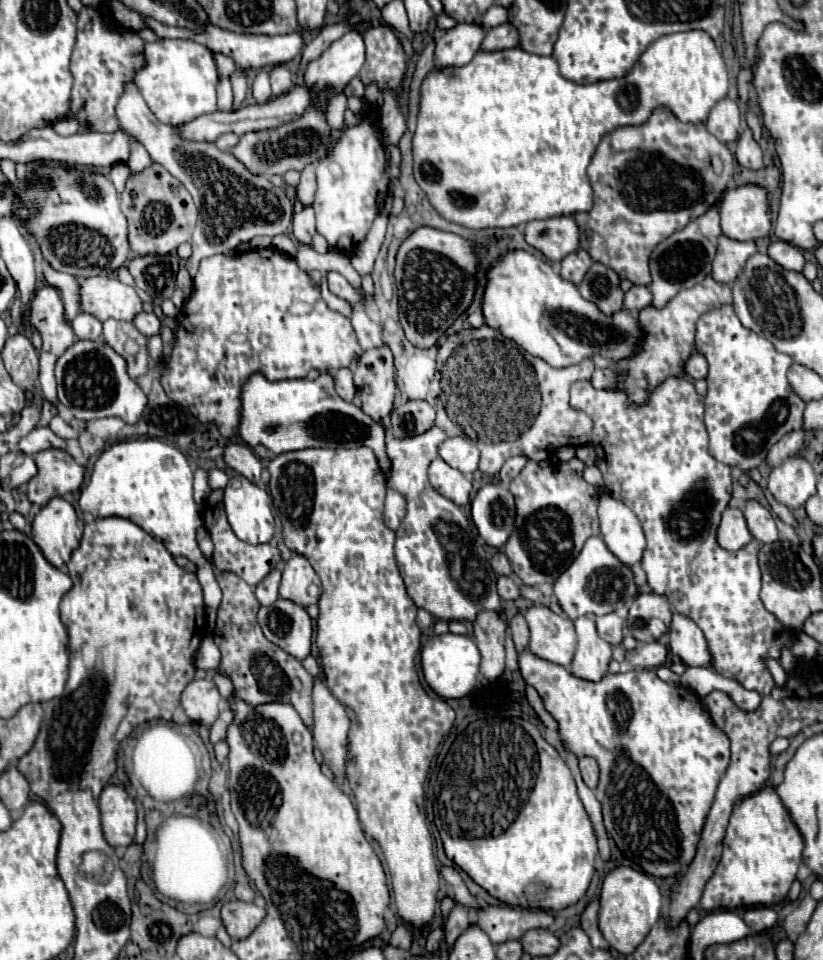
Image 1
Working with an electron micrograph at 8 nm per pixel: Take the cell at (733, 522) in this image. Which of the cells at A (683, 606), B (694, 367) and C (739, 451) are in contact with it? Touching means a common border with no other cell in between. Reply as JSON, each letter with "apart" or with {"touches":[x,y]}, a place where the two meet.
{"A":{"touches":[716,532]},"B":"apart","C":"apart"}

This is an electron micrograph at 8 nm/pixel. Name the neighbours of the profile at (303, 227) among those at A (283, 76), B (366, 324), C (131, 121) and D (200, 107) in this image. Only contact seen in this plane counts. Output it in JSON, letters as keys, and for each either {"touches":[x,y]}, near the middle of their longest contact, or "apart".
{"A":"apart","B":"apart","C":{"touches":[291,222]},"D":"apart"}

